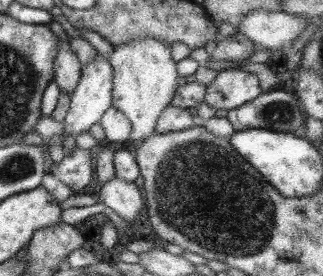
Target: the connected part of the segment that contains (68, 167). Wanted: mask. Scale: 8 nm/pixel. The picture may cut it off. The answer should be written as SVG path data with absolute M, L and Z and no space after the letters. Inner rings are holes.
M75 148L74 152L64 155L60 163L52 165L49 173L68 186L72 193L80 193L92 178L90 151Z

